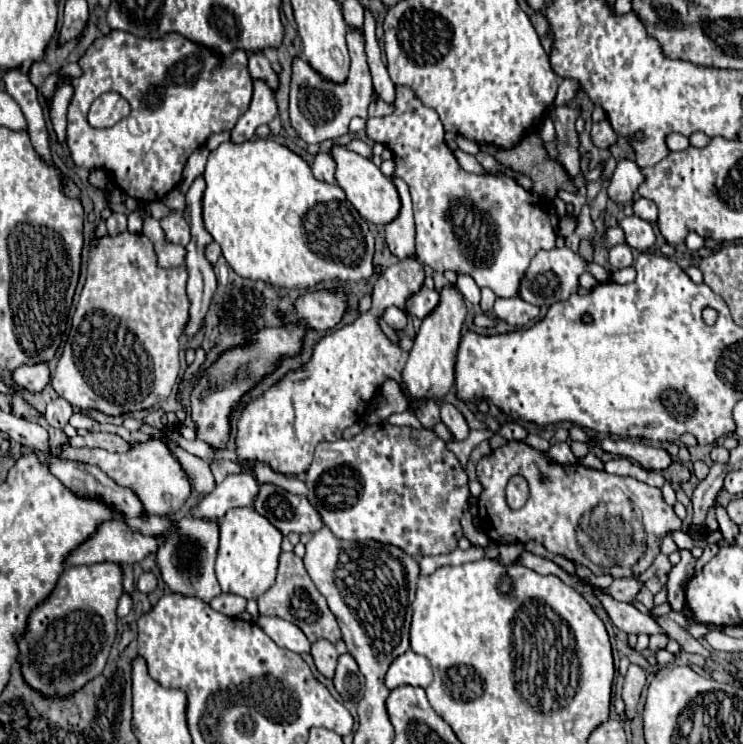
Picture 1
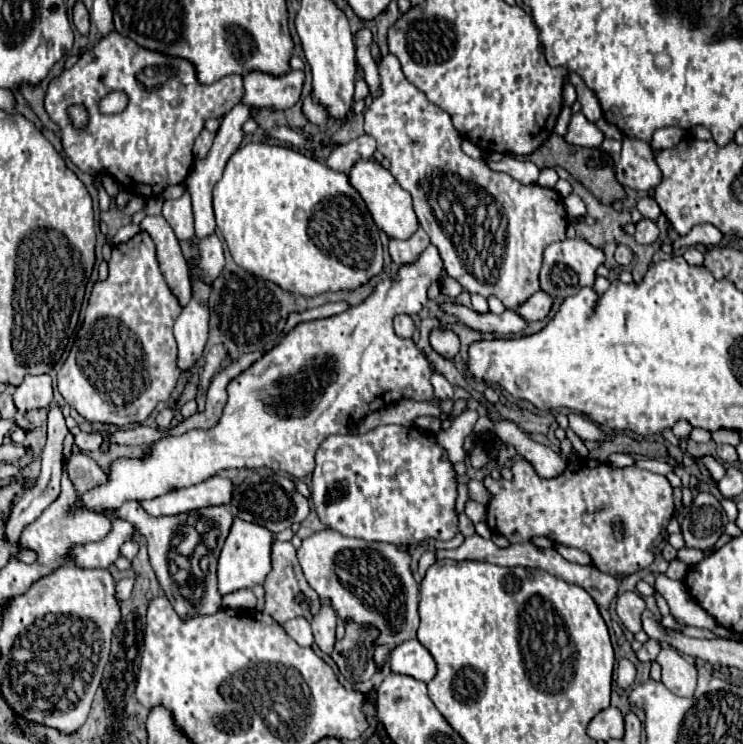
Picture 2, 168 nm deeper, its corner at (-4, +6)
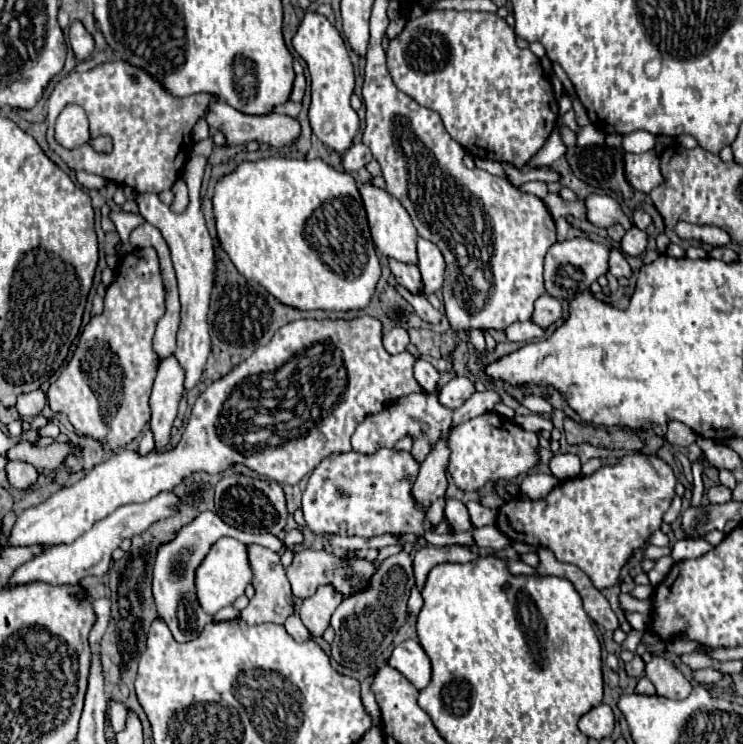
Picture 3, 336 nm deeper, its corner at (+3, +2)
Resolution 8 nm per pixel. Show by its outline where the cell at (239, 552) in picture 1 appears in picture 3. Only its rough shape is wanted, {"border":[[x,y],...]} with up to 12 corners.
{"border":[[216,541],[196,571],[196,593],[210,615],[252,583],[248,545]]}

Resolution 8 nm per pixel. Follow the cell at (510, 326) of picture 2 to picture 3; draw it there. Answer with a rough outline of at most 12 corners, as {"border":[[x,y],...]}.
{"border":[[532,321],[512,323],[504,329],[508,341],[532,341],[544,329]]}

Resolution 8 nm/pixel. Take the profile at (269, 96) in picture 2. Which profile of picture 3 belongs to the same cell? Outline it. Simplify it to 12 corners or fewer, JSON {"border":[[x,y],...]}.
{"border":[[296,74],[290,101],[300,103],[306,91],[306,78]]}

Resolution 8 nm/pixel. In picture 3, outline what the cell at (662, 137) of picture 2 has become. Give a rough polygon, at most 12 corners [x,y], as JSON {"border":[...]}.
{"border":[[648,131],[624,135],[622,147],[644,153],[656,147],[656,137]]}

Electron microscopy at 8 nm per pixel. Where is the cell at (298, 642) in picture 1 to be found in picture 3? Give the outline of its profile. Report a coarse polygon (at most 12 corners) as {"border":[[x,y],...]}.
{"border":[[298,615],[288,617],[284,627],[296,641],[310,639]]}

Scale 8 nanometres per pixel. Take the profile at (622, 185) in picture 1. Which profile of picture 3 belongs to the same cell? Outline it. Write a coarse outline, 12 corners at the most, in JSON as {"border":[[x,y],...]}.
{"border":[[626,153],[632,189],[650,193],[662,181],[658,155]]}

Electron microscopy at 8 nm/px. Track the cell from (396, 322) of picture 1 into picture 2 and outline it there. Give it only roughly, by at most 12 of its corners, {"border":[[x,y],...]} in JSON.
{"border":[[409,315],[395,317],[395,333],[411,339],[415,323]]}

